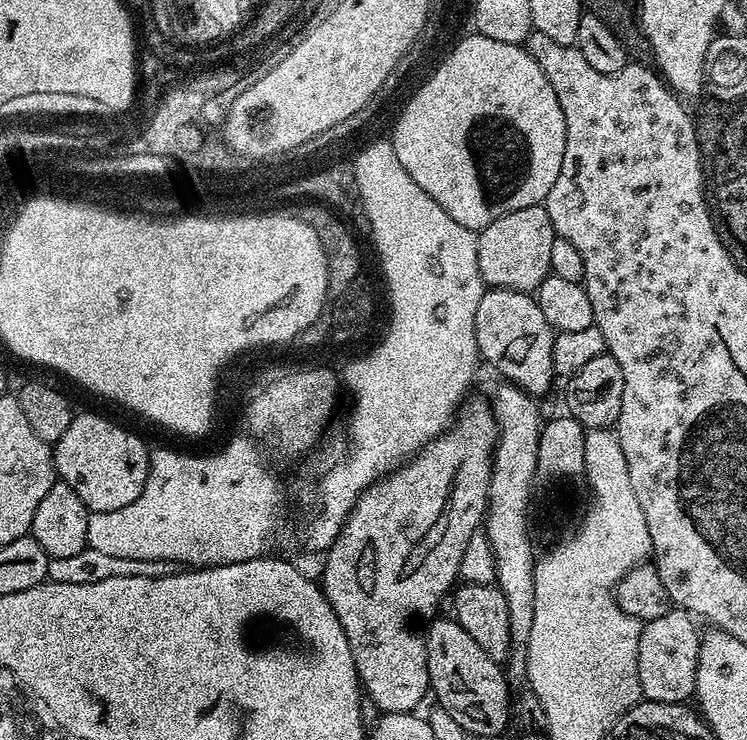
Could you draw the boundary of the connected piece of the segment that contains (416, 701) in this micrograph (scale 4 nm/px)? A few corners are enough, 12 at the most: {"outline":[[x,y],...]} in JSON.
{"outline":[[496,419],[356,499],[324,597],[381,713],[429,695],[421,628],[488,510]]}

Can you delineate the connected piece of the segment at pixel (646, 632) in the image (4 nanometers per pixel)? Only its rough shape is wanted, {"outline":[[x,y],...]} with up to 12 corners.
{"outline":[[683,610],[641,627],[643,699],[695,697],[702,635]]}

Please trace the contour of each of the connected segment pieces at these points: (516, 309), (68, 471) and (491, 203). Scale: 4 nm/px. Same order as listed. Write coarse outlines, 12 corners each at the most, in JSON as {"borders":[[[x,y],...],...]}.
{"borders":[[[485,291],[481,361],[531,396],[554,381],[554,333],[535,295]],[[73,415],[57,477],[89,513],[146,486],[149,445],[104,416]],[[468,35],[396,128],[461,228],[543,205],[566,118],[527,47]]]}

